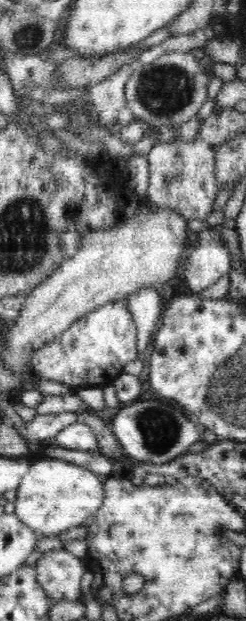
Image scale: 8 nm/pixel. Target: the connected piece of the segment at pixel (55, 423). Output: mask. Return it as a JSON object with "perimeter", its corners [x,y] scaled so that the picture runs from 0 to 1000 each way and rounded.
{"perimeter":[[[244,662],[228,668],[138,667],[142,675],[89,681],[89,689],[65,689],[102,713],[146,717],[224,704],[268,688],[321,678],[321,665],[301,662]]]}

